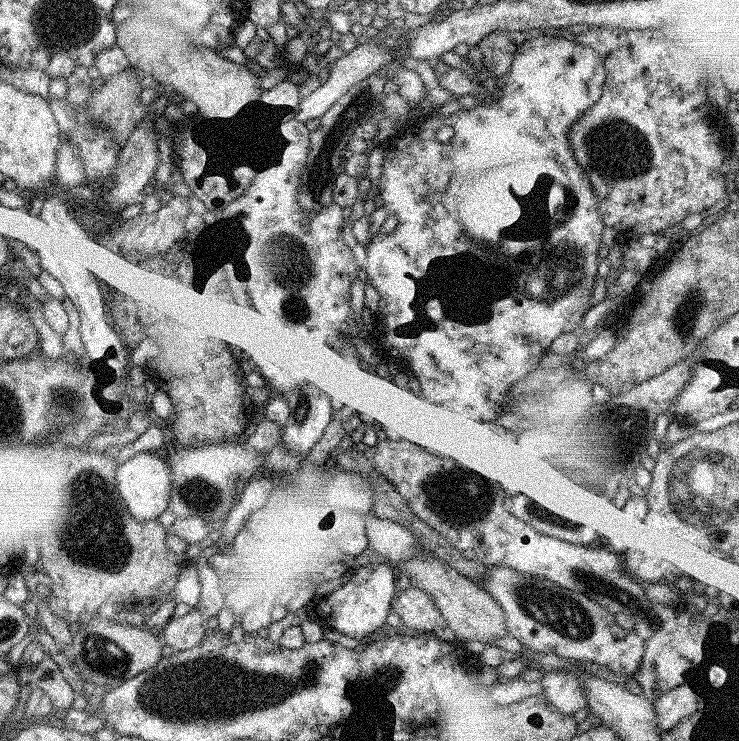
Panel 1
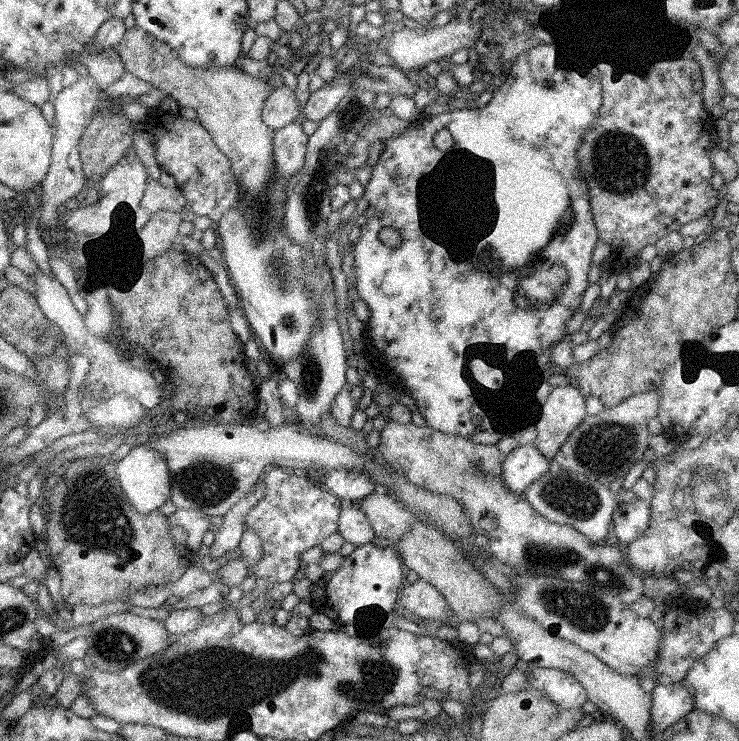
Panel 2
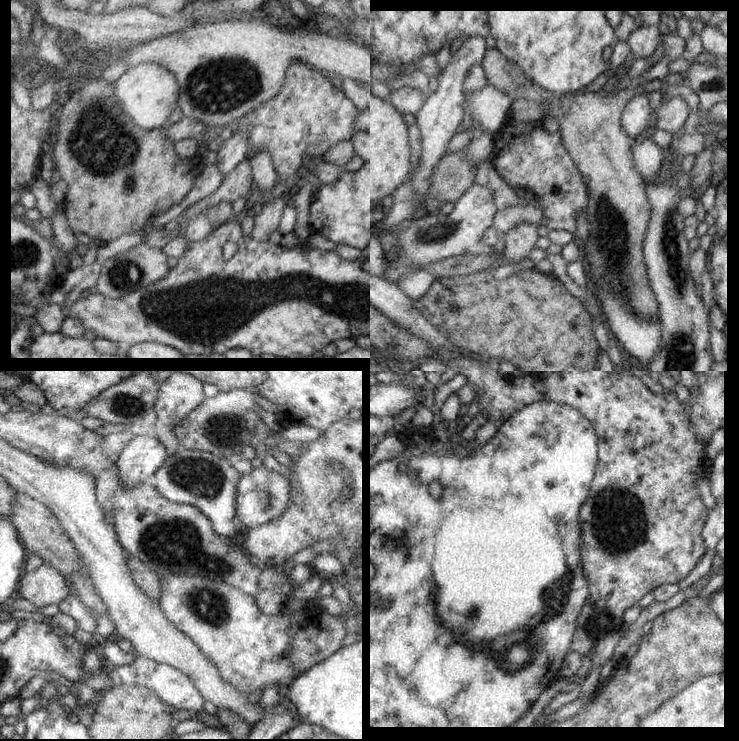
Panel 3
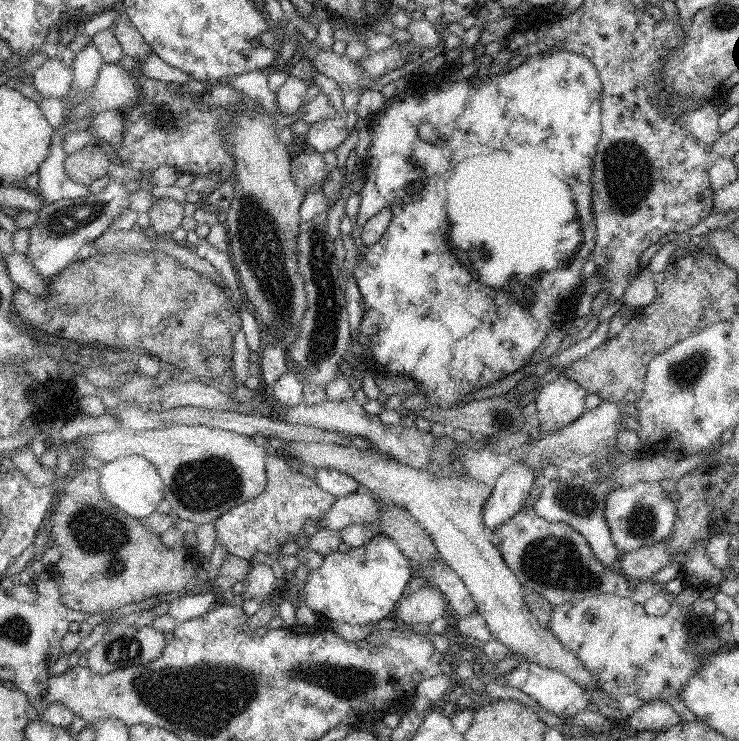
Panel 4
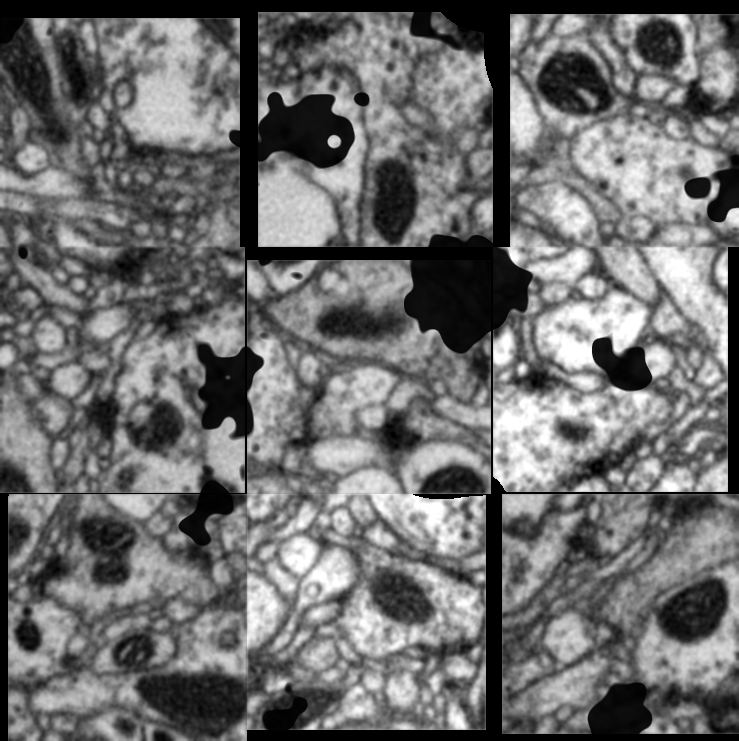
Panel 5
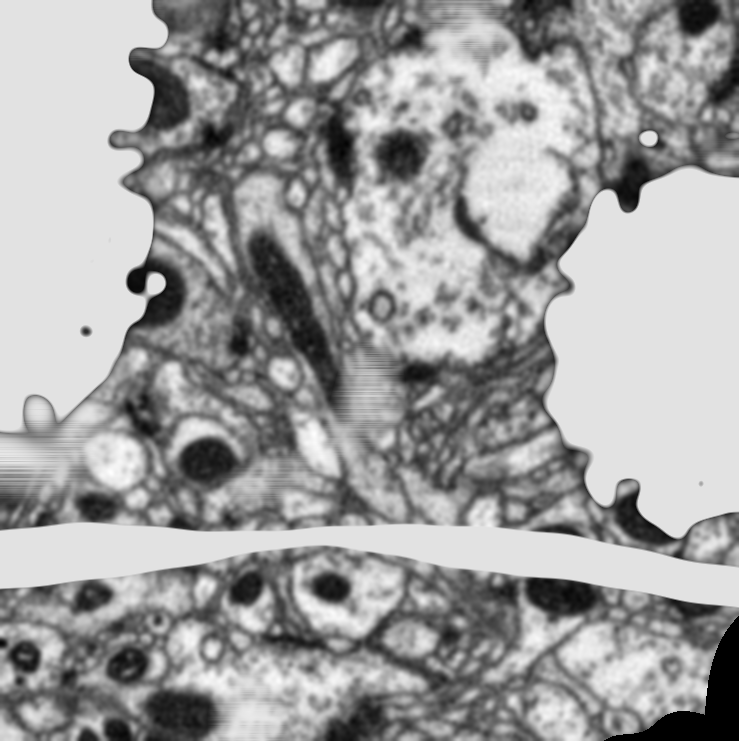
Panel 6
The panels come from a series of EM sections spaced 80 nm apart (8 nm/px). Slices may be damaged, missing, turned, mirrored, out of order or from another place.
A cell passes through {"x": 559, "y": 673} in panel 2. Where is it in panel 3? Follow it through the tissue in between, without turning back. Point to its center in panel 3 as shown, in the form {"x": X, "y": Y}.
{"x": 174, "y": 687}

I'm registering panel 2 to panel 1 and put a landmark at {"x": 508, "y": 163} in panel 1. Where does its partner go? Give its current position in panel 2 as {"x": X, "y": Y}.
{"x": 505, "y": 170}

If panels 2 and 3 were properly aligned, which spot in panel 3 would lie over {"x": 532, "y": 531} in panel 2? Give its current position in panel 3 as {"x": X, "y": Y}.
{"x": 154, "y": 510}

